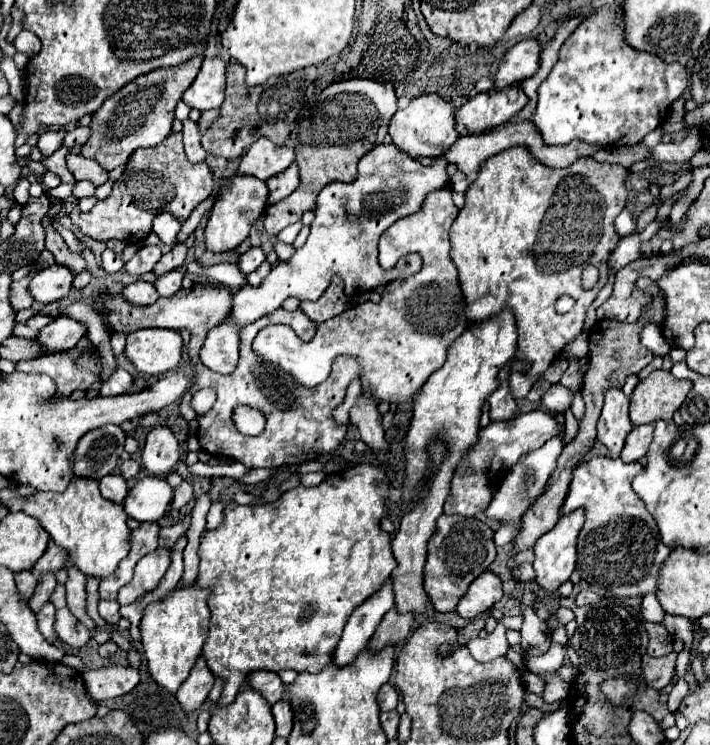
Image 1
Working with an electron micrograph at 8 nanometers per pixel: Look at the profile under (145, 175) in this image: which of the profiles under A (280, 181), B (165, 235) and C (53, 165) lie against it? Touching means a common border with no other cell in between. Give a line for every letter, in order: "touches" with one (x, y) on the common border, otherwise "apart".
A: apart
B: touches (160, 213)
C: apart

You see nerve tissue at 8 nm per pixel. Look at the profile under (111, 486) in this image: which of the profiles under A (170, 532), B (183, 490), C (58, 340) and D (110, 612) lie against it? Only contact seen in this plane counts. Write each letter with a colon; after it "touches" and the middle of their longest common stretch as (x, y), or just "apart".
A: apart
B: apart
C: apart
D: apart

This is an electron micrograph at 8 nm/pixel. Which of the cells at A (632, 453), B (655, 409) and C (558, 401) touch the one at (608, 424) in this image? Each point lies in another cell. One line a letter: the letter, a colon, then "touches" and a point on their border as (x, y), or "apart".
A: touches (624, 441)
B: touches (628, 413)
C: apart

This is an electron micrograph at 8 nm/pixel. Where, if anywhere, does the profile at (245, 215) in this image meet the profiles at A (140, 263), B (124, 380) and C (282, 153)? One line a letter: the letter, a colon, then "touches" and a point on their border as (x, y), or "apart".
A: apart
B: apart
C: touches (251, 175)

